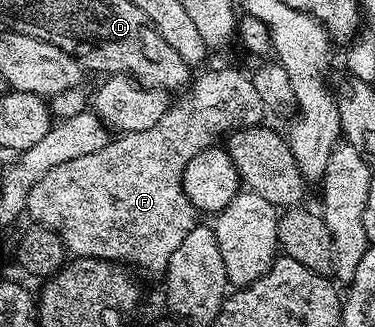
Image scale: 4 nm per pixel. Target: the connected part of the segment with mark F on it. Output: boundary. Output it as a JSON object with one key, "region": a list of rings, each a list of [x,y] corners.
{"region":[[[207,70],[198,78],[199,75],[182,95],[184,98],[180,102],[178,99],[165,112],[165,116],[153,124],[153,128],[132,134],[120,133],[108,140],[99,151],[49,169],[45,176],[33,184],[28,194],[26,217],[31,217],[32,223],[57,232],[68,255],[104,258],[106,262],[122,264],[136,271],[139,269],[143,274],[166,275],[169,256],[177,252],[181,240],[185,240],[185,236],[189,236],[189,232],[197,225],[196,208],[183,191],[183,173],[189,160],[232,130],[244,129],[254,119],[251,118],[254,114],[264,113],[265,110],[257,88],[253,88],[250,73]]]}

